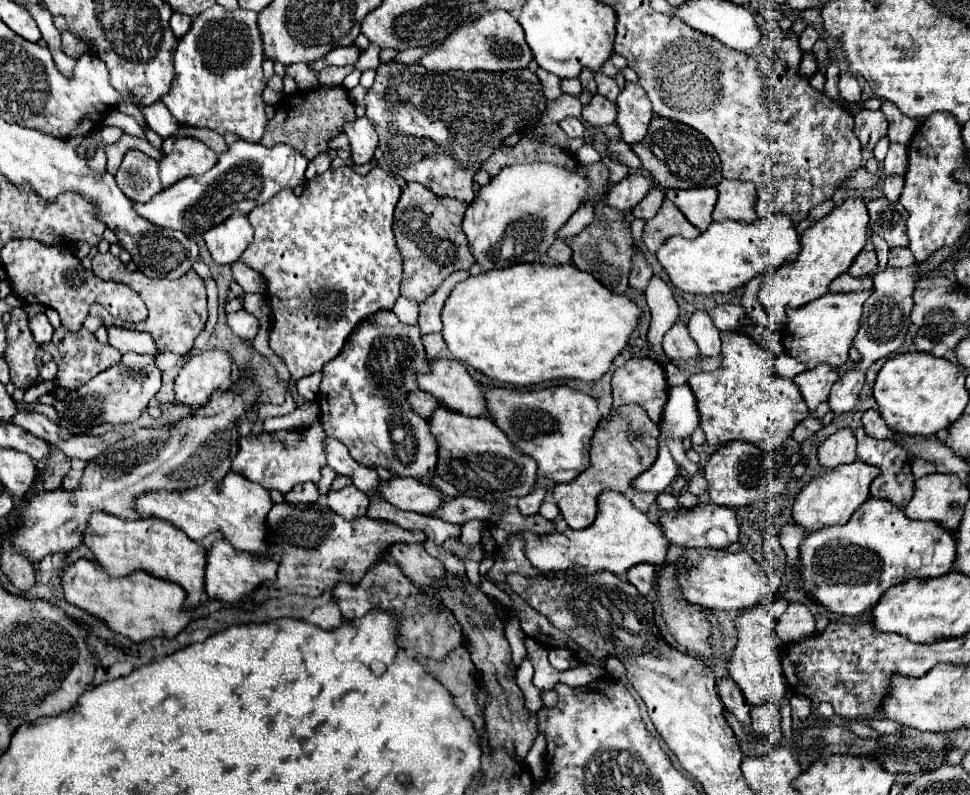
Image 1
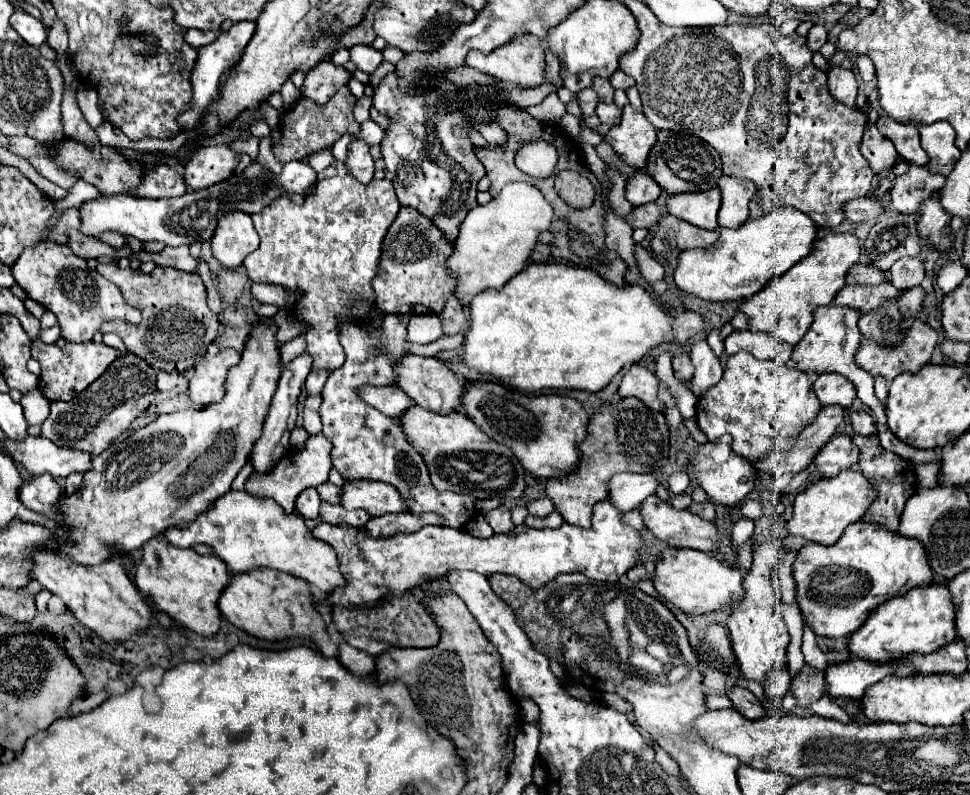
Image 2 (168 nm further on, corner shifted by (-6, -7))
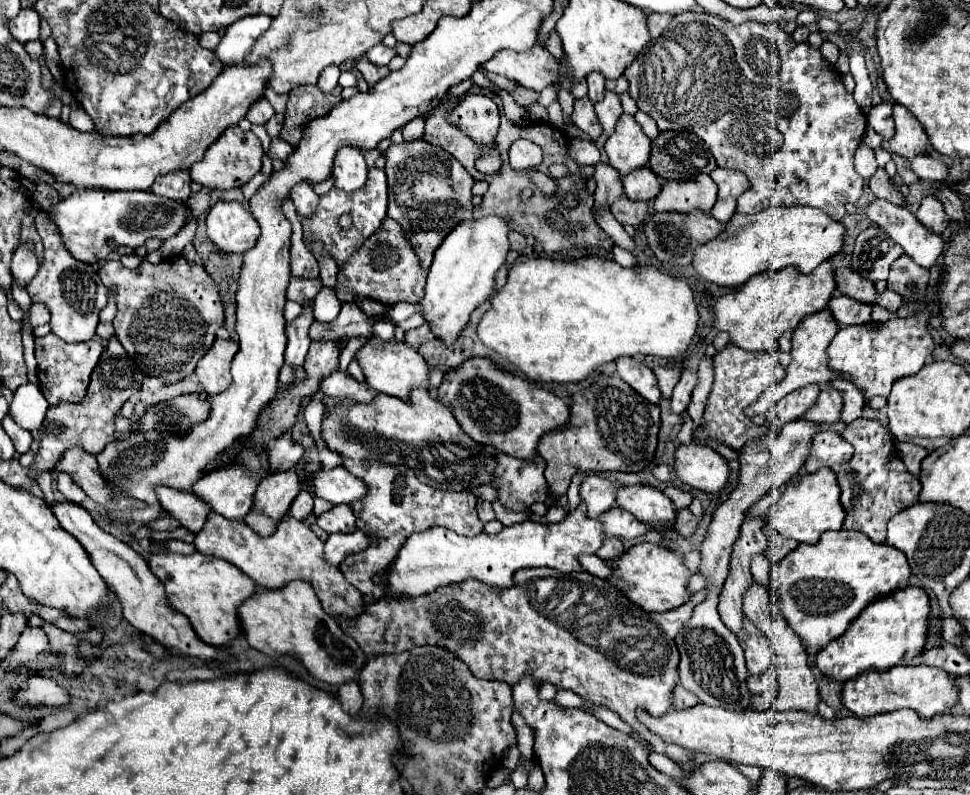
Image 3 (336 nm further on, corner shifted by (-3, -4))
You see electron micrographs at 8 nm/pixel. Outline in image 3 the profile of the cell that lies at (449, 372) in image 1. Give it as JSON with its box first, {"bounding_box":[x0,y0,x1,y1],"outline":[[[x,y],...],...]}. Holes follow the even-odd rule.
{"bounding_box":[356,337,428,399],"outline":[[[370,337],[358,351],[356,351],[356,361],[364,373],[364,381],[370,383],[370,389],[386,395],[394,395],[398,399],[408,399],[410,391],[414,387],[428,387],[428,365],[426,361],[418,355],[416,349],[412,349],[406,343],[398,341],[384,341],[380,337]]]}

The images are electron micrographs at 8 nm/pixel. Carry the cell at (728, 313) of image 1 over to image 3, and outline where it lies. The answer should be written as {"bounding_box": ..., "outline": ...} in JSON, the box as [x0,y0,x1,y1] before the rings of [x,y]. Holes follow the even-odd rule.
{"bounding_box":[478,255,698,383],"outline":[[[586,255],[580,259],[536,257],[510,267],[506,285],[478,323],[478,335],[496,353],[514,363],[528,379],[546,383],[576,383],[622,355],[682,355],[698,325],[694,293],[686,279],[660,273],[652,265],[620,267],[612,259]]]}

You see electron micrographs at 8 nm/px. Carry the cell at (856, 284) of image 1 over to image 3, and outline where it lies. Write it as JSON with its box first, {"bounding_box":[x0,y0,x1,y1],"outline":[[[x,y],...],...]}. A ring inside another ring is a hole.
{"bounding_box":[828,295,872,327],"outline":[[[834,295],[828,303],[828,309],[832,311],[834,319],[838,321],[840,327],[846,325],[862,325],[862,323],[870,323],[870,311],[872,305],[864,305],[858,303],[846,295]]]}

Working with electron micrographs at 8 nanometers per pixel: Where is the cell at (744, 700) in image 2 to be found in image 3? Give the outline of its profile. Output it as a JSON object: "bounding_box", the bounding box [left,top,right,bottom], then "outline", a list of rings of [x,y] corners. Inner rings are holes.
{"bounding_box":[748,673,778,711],"outline":[[[762,673],[762,677],[748,677],[748,687],[752,693],[752,709],[766,711],[774,707],[778,697],[778,675],[776,673]]]}

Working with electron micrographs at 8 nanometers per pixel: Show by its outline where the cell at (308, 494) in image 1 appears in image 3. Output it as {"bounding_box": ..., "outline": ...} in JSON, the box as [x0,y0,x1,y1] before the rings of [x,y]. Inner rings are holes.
{"bounding_box":[290,491,314,521],"outline":[[[302,491],[302,493],[298,493],[298,497],[290,505],[290,517],[302,521],[302,519],[306,519],[312,513],[312,509],[314,509],[314,497],[312,497],[312,493]]]}

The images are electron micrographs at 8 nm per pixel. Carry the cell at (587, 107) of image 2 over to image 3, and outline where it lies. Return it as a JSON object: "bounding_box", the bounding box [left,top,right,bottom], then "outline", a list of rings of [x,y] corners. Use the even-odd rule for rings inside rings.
{"bounding_box":[572,97,602,139],"outline":[[[588,97],[576,99],[574,103],[574,113],[572,113],[572,123],[582,129],[584,133],[588,133],[592,139],[598,139],[602,133],[602,127],[598,125],[596,113],[594,113],[594,103]]]}

